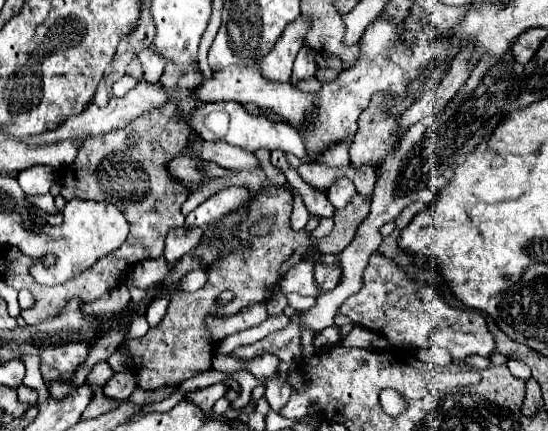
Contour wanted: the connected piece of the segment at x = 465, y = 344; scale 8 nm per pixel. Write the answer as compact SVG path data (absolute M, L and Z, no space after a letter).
M381 254L371 256L363 274L363 288L343 302L341 314L357 326L385 336L393 346L401 342L423 350L437 346L449 350L453 360L465 360L471 354L491 356L495 352L495 340L477 310L449 306L435 286L409 282L403 272Z

